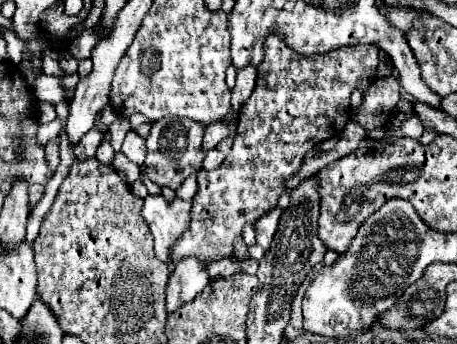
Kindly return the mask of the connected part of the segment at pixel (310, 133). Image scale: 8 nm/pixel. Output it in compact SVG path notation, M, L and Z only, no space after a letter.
M268 34L264 42L264 62L256 68L256 86L238 112L234 146L222 166L216 170L202 168L198 174L198 192L192 198L190 228L184 230L176 244L172 244L174 264L188 256L210 264L234 254L234 240L242 234L242 228L246 224L254 224L262 214L276 206L284 192L284 182L300 170L306 152L316 148L320 142L342 134L350 118L350 92L354 88L364 92L370 86L378 65L378 53L376 46L342 46L342 50L330 50L328 54L294 54L294 50L288 50L288 44L280 34Z

